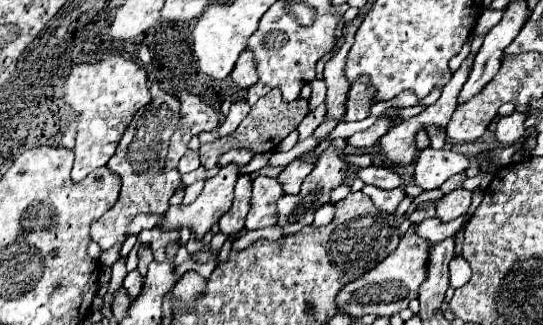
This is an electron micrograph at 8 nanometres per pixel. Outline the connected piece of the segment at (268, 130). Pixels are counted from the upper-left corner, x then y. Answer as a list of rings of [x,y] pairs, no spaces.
[[[271,89],[271,93],[263,95],[263,97],[251,107],[249,115],[241,121],[239,129],[235,129],[235,133],[231,133],[231,137],[221,137],[221,139],[217,139],[217,141],[213,141],[213,143],[201,145],[201,149],[199,149],[201,165],[205,165],[207,169],[215,167],[217,161],[219,161],[219,157],[221,157],[223,153],[227,153],[229,149],[249,149],[249,151],[253,151],[253,153],[273,151],[273,149],[277,149],[277,145],[279,145],[293,129],[297,129],[297,125],[301,123],[301,119],[303,119],[307,113],[309,113],[309,109],[307,109],[307,99],[295,99],[295,101],[291,101],[291,103],[285,103],[285,101],[281,99],[279,89]]]

